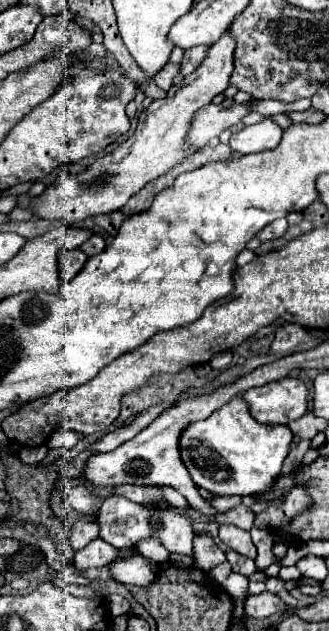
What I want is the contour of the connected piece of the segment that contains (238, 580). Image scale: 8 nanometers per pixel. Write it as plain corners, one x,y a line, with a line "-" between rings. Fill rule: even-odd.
230,573
230,577
224,583
224,589
228,591
228,595
234,599
242,599
242,601
248,597
246,587
248,587
248,579
238,573

